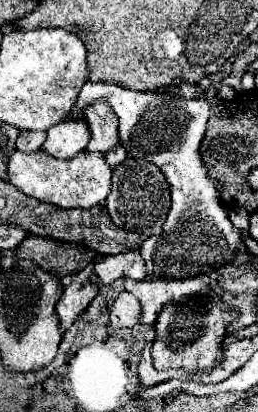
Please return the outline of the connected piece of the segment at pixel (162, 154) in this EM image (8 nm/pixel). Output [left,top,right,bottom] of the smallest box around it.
[73,82,241,277]

